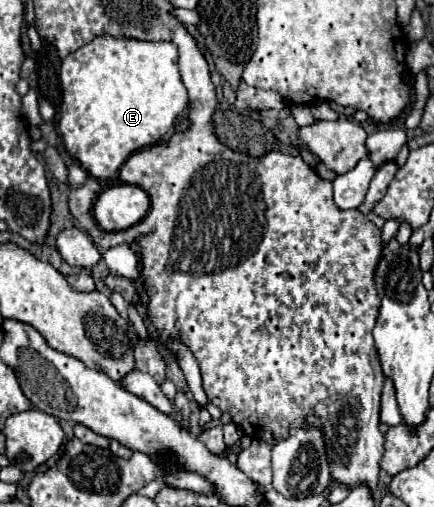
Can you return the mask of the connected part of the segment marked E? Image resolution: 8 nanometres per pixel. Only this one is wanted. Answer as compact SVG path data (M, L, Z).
M101 36L77 52L71 52L61 64L59 78L63 88L63 104L57 128L65 148L73 158L79 160L81 168L87 170L89 176L103 184L103 190L93 204L93 216L99 228L105 232L127 230L149 210L149 196L141 188L121 184L117 180L119 168L133 152L159 142L173 126L175 118L187 108L187 90L177 68L177 46L173 42L141 42Z

